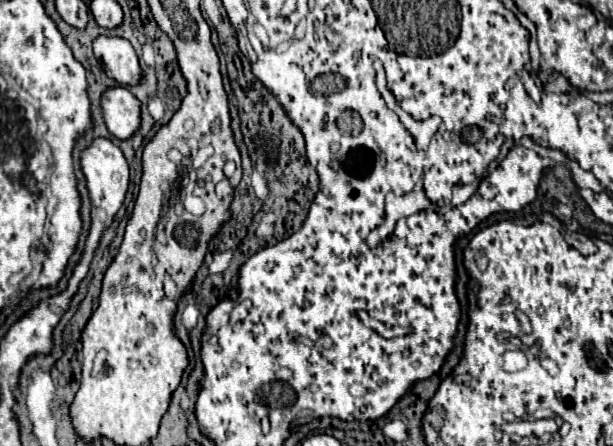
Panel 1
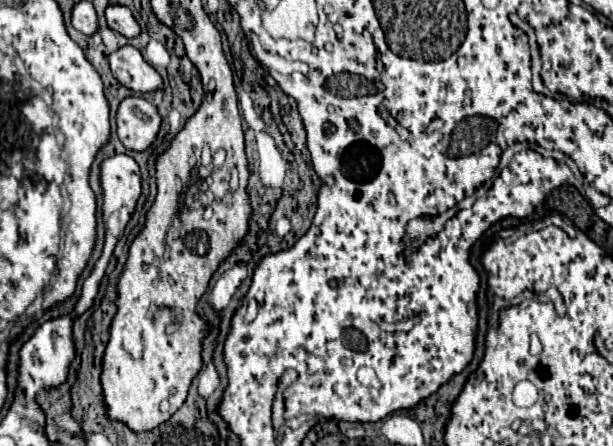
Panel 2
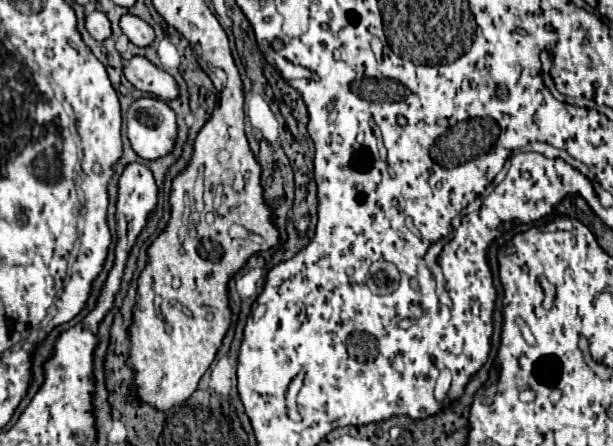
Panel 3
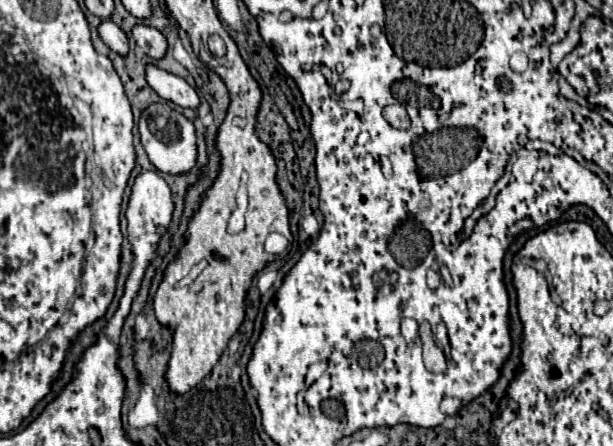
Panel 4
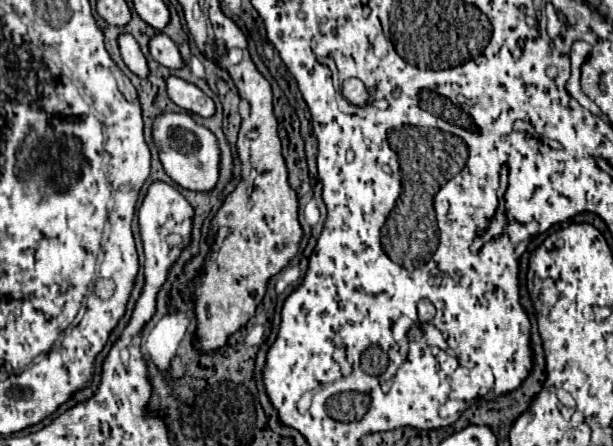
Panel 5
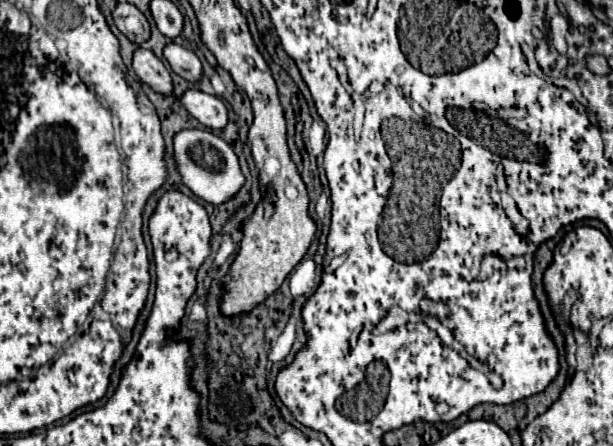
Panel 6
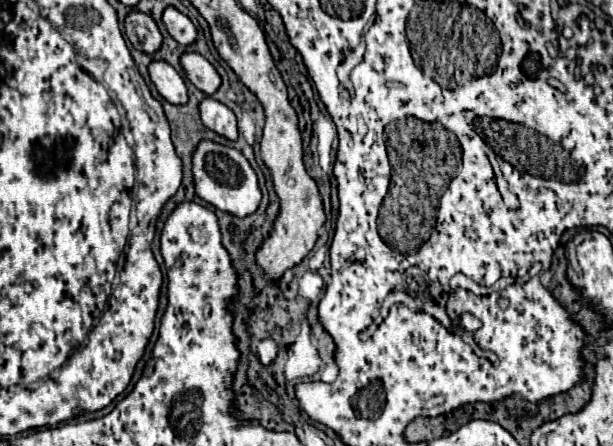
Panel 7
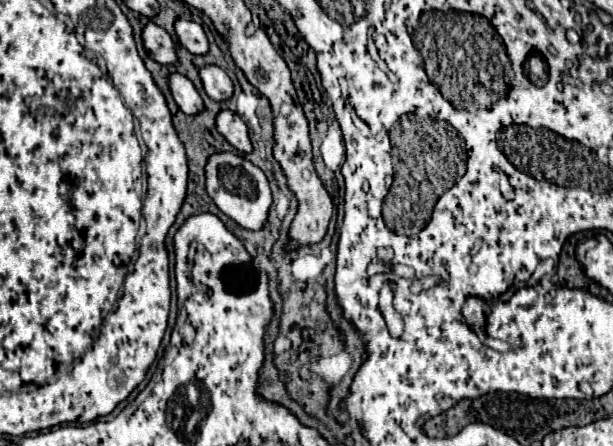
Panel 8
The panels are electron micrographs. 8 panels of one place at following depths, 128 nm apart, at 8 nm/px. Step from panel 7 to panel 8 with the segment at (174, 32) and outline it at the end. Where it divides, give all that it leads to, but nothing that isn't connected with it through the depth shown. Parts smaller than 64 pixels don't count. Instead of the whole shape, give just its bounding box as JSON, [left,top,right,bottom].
[176,20,208,56]

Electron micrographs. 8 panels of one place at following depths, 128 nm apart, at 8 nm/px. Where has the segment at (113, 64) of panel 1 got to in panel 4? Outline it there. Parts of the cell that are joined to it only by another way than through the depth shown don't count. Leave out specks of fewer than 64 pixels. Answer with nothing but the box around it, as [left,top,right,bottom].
[146,64,200,108]

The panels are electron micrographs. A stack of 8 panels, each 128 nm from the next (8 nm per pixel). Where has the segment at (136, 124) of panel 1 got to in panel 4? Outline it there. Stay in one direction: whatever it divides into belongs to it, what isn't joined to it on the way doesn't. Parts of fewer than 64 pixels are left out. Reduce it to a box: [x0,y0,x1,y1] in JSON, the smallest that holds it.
[140,104,198,174]

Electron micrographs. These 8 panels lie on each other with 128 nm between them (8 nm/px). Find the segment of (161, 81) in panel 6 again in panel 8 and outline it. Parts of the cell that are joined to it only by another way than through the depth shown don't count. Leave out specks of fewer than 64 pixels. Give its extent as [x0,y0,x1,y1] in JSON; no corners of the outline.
[170,74,204,114]

